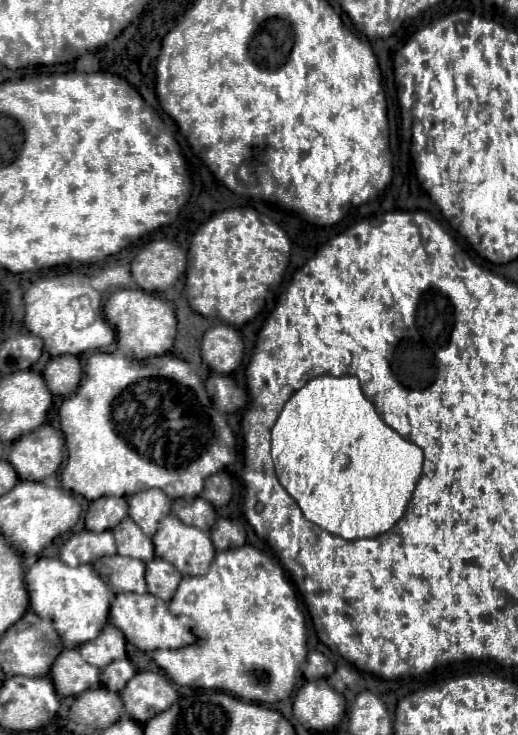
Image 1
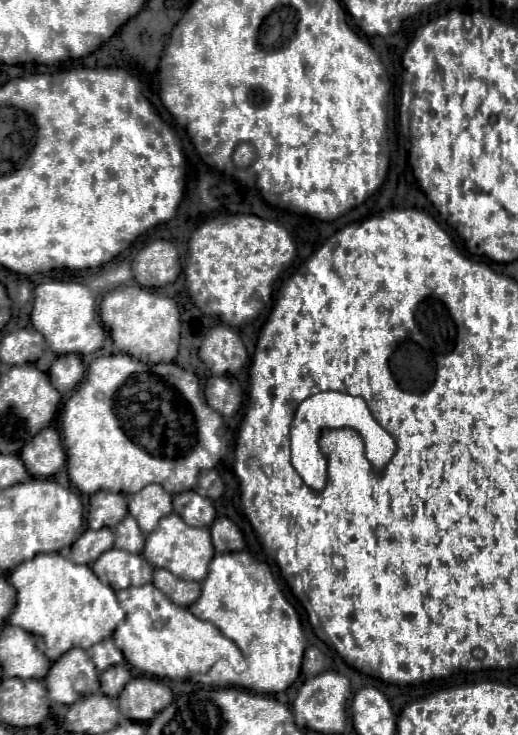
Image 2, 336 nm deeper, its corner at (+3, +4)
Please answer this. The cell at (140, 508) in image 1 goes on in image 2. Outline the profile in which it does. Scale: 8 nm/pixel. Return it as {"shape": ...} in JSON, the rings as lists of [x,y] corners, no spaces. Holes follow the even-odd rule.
{"shape":[[[148,484],[128,498],[128,512],[138,520],[140,530],[148,534],[158,526],[160,518],[172,512],[172,494],[160,484]]]}

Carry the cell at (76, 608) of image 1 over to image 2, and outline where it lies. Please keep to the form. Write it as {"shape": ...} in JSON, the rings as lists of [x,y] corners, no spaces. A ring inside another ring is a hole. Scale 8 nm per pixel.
{"shape":[[[36,554],[32,560],[22,562],[8,576],[10,584],[16,588],[16,608],[10,614],[8,624],[26,628],[52,644],[46,648],[50,660],[58,660],[62,652],[78,646],[88,650],[98,640],[112,636],[114,628],[122,622],[122,606],[114,590],[102,584],[90,566],[74,564],[60,554]]]}

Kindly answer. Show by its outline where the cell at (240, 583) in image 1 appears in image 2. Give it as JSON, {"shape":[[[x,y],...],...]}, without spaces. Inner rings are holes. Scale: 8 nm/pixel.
{"shape":[[[242,550],[216,554],[210,562],[206,580],[202,582],[202,594],[194,604],[188,606],[188,610],[194,616],[212,622],[226,638],[234,640],[248,664],[248,668],[238,674],[228,662],[218,662],[206,674],[194,674],[194,682],[214,688],[238,686],[266,694],[284,692],[299,677],[307,647],[302,624],[270,566],[256,560],[250,552]]]}

